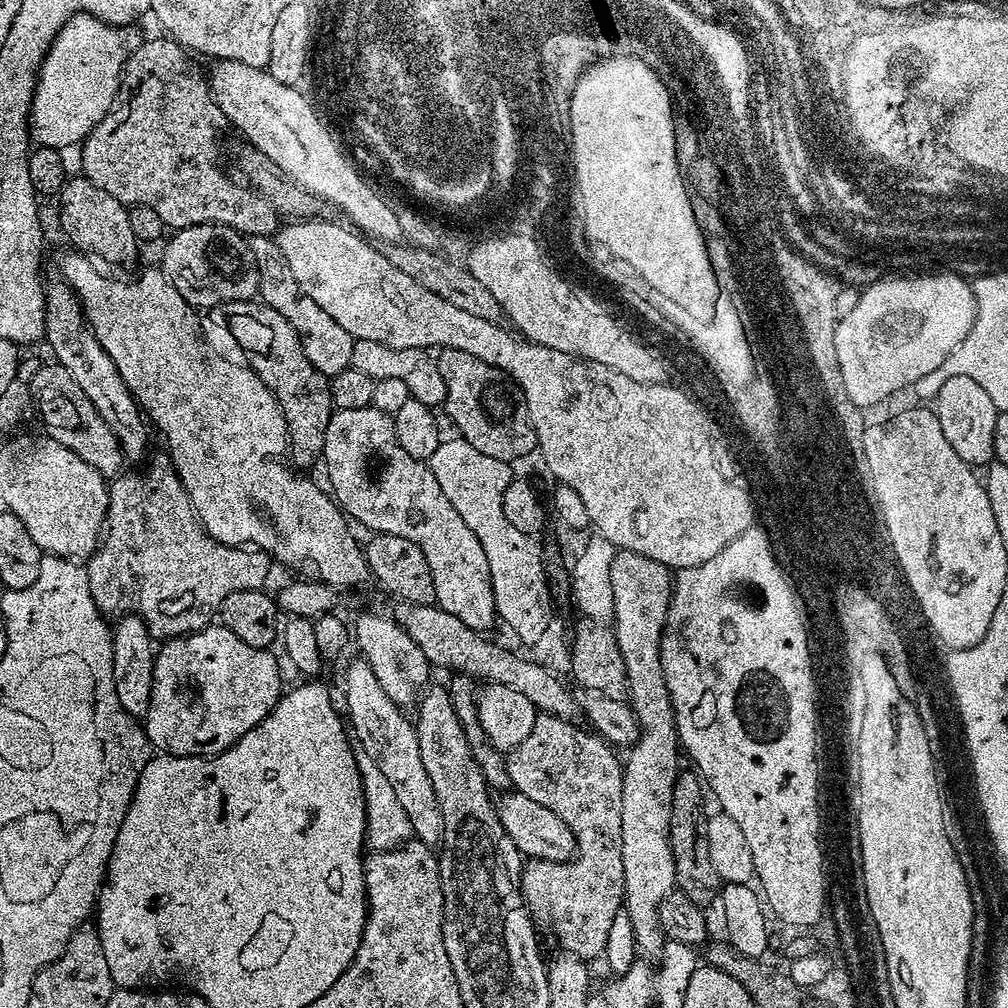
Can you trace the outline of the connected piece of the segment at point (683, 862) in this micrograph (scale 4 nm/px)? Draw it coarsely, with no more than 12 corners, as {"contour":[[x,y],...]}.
{"contour":[[695,771],[672,787],[668,841],[676,888],[701,906],[720,875],[706,842],[706,788]]}

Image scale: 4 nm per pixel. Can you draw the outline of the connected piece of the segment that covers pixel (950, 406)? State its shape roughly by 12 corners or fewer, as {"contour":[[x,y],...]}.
{"contour":[[946,378],[934,411],[962,462],[993,463],[997,411],[974,378]]}

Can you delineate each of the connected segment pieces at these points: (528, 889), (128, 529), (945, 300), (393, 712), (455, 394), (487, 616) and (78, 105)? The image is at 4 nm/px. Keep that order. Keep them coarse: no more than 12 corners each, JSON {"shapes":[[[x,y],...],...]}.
{"shapes":[[[545,712],[508,783],[576,839],[520,869],[528,915],[599,957],[624,903],[613,745]],[[167,455],[108,484],[88,572],[148,572],[153,641],[265,587],[269,553],[204,531]],[[867,285],[839,318],[849,392],[870,410],[971,335],[972,286]],[[367,660],[344,672],[346,720],[413,837],[444,829],[413,721]],[[435,357],[459,439],[515,462],[537,451],[524,395],[504,373]],[[335,409],[331,495],[372,534],[410,538],[436,604],[498,617],[482,542],[393,417]],[[69,18],[38,73],[30,136],[79,145],[142,33]]]}

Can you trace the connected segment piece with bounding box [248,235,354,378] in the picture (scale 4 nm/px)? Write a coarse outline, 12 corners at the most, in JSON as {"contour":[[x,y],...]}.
{"contour":[[275,239],[248,245],[263,303],[300,335],[326,377],[352,363],[353,338],[300,291]]}

